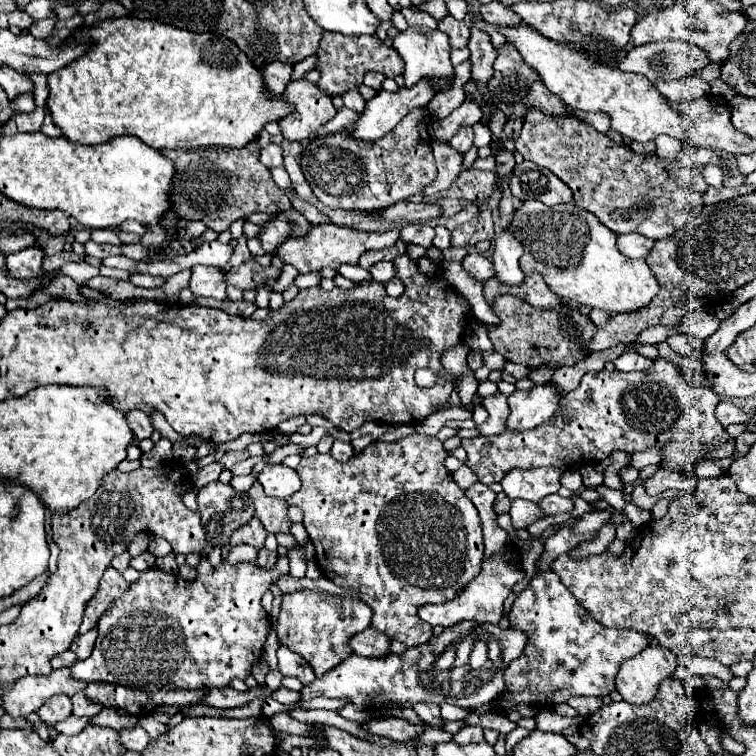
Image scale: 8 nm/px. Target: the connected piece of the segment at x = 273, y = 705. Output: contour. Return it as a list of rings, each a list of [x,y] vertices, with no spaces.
[[[268,698],[268,702],[263,705],[263,716],[262,718],[269,719],[272,715],[282,711],[288,711],[289,706],[283,705],[273,698]]]

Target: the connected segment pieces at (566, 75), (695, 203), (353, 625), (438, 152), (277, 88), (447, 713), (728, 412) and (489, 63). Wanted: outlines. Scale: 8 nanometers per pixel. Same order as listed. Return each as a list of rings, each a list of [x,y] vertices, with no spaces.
[[[527,24],[507,30],[499,28],[499,32],[503,32],[505,38],[517,46],[523,60],[541,74],[543,84],[567,106],[585,112],[603,112],[609,116],[613,130],[643,144],[655,140],[659,134],[667,134],[681,142],[689,140],[685,134],[683,116],[669,106],[667,98],[661,96],[645,76],[623,72],[615,66],[597,64],[585,54],[579,54],[577,50],[571,50],[535,34],[535,30],[531,30]]]
[[[529,110],[521,136],[517,138],[517,152],[521,152],[525,160],[547,168],[557,178],[561,178],[573,190],[575,204],[595,214],[599,222],[615,234],[639,232],[653,240],[669,238],[675,230],[689,224],[703,210],[703,194],[707,190],[707,182],[703,180],[701,168],[693,166],[687,170],[679,168],[677,160],[667,162],[657,154],[637,154],[629,146],[615,144],[609,140],[609,136],[599,134],[593,126],[575,118],[547,118],[547,114],[541,110]]]
[[[297,590],[283,596],[283,608],[277,622],[277,636],[283,646],[299,654],[315,672],[315,676],[329,672],[351,656],[349,638],[371,625],[373,611],[363,600],[341,598],[321,590]]]
[[[433,142],[431,148],[433,148],[435,164],[437,164],[437,178],[423,190],[427,198],[447,190],[457,180],[461,172],[461,160],[463,160],[463,156],[455,154],[455,150],[451,150],[451,146],[445,142]]]
[[[285,62],[265,64],[265,66],[261,68],[263,86],[267,86],[267,92],[269,92],[269,94],[281,96],[283,90],[285,90],[285,86],[287,86],[289,80],[291,80],[291,72],[293,72],[293,66],[291,66],[291,64],[285,64]]]
[[[439,704],[439,708],[441,708],[443,720],[463,720],[467,714],[467,708],[459,708],[451,704]]]
[[[719,402],[715,408],[715,416],[719,420],[721,426],[729,426],[729,424],[739,424],[739,422],[747,422],[747,416],[743,410],[739,410],[737,406],[733,406],[731,402]]]
[[[471,28],[471,40],[467,48],[471,52],[471,64],[473,64],[471,78],[479,82],[479,86],[487,86],[487,78],[491,78],[493,74],[493,62],[497,54],[491,44],[491,38],[479,28]]]

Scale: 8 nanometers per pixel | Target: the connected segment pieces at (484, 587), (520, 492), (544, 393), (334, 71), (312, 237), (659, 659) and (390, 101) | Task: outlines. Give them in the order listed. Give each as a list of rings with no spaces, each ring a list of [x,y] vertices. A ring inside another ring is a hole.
[[[509,550],[503,558],[491,558],[491,562],[483,562],[481,572],[465,586],[465,590],[443,604],[425,604],[419,606],[419,618],[423,622],[429,622],[431,626],[453,626],[461,620],[475,620],[475,622],[489,622],[489,624],[497,624],[501,620],[501,612],[503,612],[503,602],[509,596],[511,588],[525,578],[525,570],[519,566],[519,556],[517,552]]]
[[[553,466],[549,468],[531,468],[531,470],[511,470],[507,478],[503,478],[503,494],[509,500],[523,498],[531,502],[539,502],[541,498],[555,494],[561,484],[559,484],[561,470],[555,470]]]
[[[553,382],[533,386],[531,390],[515,390],[509,396],[511,414],[507,420],[509,430],[531,430],[549,420],[561,402],[563,394]]]
[[[323,32],[323,38],[319,42],[319,48],[315,52],[317,62],[315,70],[321,72],[319,78],[319,90],[331,96],[341,96],[347,90],[357,90],[359,84],[363,84],[363,76],[369,70],[383,72],[387,78],[395,78],[403,74],[403,60],[397,52],[389,52],[389,46],[385,46],[376,34],[360,37],[343,36],[343,34],[327,34]]]
[[[321,224],[321,226],[313,226],[313,230],[307,234],[307,238],[283,242],[277,248],[277,256],[283,260],[283,264],[295,266],[299,270],[299,274],[307,274],[307,272],[319,270],[319,268],[339,270],[341,264],[357,266],[363,252],[391,248],[397,240],[399,240],[399,230],[389,230],[389,232],[377,234],[377,232],[357,232],[357,230],[341,228],[341,226],[335,226],[335,224]]]
[[[647,646],[643,654],[621,664],[615,680],[617,692],[625,702],[649,704],[657,696],[659,684],[673,676],[675,666],[675,654],[663,650],[663,646]]]
[[[419,82],[413,88],[401,88],[399,92],[381,90],[377,96],[365,102],[363,112],[347,130],[349,138],[355,140],[379,140],[387,132],[391,132],[401,118],[407,116],[409,110],[427,106],[431,100],[431,86],[427,82]]]

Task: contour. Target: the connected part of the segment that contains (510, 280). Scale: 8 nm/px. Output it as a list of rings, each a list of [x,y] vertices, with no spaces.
[[[505,228],[495,238],[493,248],[493,266],[495,266],[495,278],[505,286],[521,286],[525,274],[519,268],[519,258],[523,256],[523,248],[517,242],[515,236],[511,236],[511,230]]]

